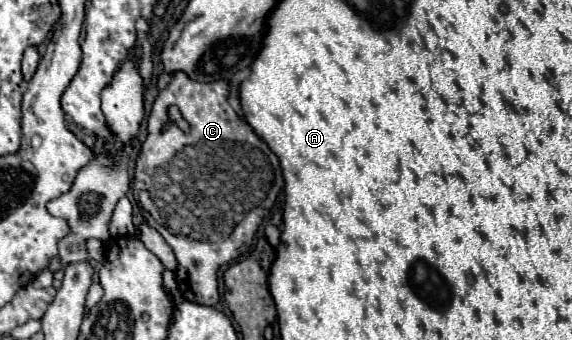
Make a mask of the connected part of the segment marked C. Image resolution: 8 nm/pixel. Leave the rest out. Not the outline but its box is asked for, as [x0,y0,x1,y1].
[133,73,283,305]

